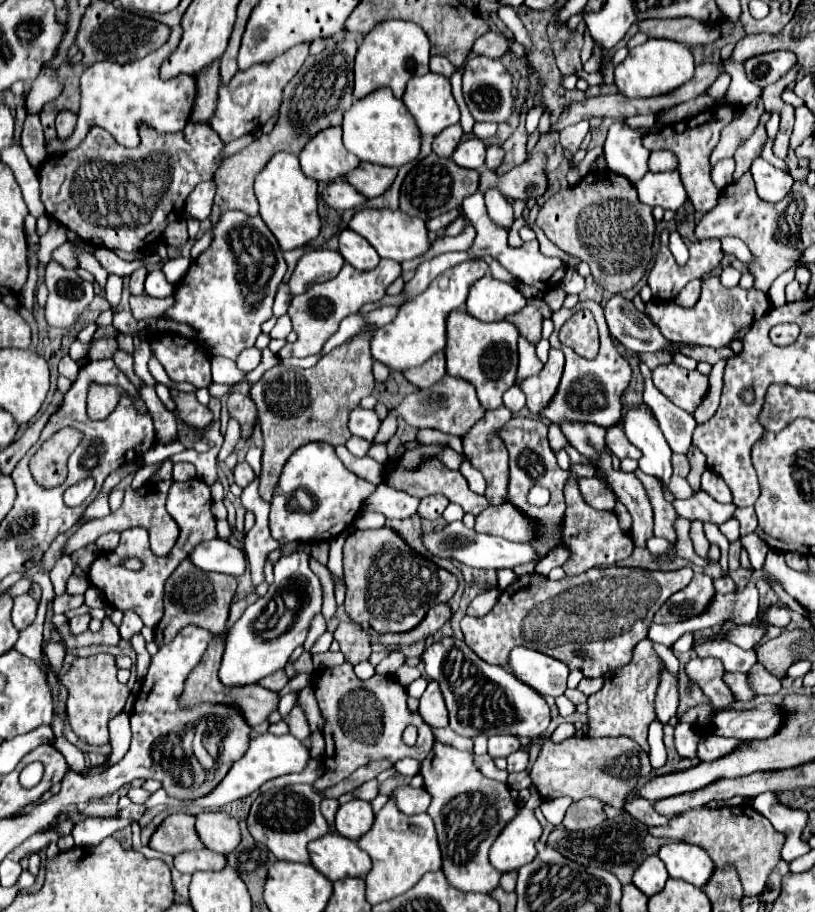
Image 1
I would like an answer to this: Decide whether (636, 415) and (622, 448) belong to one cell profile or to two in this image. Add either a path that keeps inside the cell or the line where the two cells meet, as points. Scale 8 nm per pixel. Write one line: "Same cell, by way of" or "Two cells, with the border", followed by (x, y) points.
Two cells, with the border (622, 426), (631, 444), (637, 446), (642, 452), (641, 459), (638, 461)

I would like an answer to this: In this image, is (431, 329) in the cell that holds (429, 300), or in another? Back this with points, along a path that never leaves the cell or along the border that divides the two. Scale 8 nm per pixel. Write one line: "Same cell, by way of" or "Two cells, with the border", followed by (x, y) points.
Same cell, by way of (429, 329)

